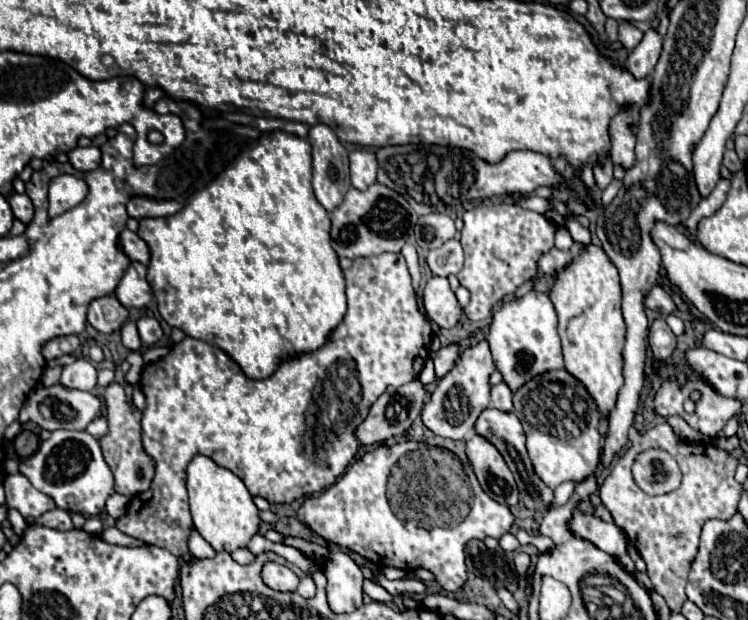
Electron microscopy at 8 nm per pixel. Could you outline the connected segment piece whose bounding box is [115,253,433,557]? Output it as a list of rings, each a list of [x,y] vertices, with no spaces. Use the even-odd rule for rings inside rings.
[[[401,253],[359,257],[351,269],[345,269],[345,281],[349,307],[327,345],[315,353],[283,361],[269,379],[247,379],[225,351],[193,337],[185,337],[173,345],[167,357],[143,367],[141,391],[145,395],[145,409],[141,411],[141,437],[145,453],[155,461],[155,477],[149,487],[151,499],[143,501],[139,511],[131,499],[127,513],[115,521],[121,533],[163,547],[175,557],[183,557],[189,551],[187,541],[193,521],[187,505],[185,469],[195,455],[205,455],[219,467],[233,471],[253,497],[263,497],[269,503],[293,503],[295,499],[315,495],[345,471],[361,445],[353,435],[355,429],[389,385],[397,387],[419,377],[433,339],[431,323],[417,307],[417,293]]]

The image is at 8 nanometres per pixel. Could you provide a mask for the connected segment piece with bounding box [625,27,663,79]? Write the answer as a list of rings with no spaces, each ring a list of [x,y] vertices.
[[[649,27],[643,33],[641,43],[629,53],[625,65],[627,69],[637,77],[637,79],[645,79],[653,73],[653,67],[657,65],[657,59],[661,55],[661,45],[663,45],[663,37],[659,35],[657,29]]]

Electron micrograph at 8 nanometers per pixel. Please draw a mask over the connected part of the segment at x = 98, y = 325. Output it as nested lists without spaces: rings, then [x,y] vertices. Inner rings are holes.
[[[107,295],[107,297],[91,301],[87,321],[99,333],[113,333],[113,331],[121,329],[121,325],[127,321],[127,317],[129,317],[129,309],[123,307],[115,295]],[[109,309],[111,309],[111,313],[115,313],[113,317],[109,317]]]

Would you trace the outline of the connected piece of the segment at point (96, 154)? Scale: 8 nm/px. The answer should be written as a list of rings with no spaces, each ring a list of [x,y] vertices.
[[[91,145],[91,147],[75,147],[69,153],[69,161],[79,171],[93,171],[93,169],[97,169],[101,165],[101,151],[95,145]]]

